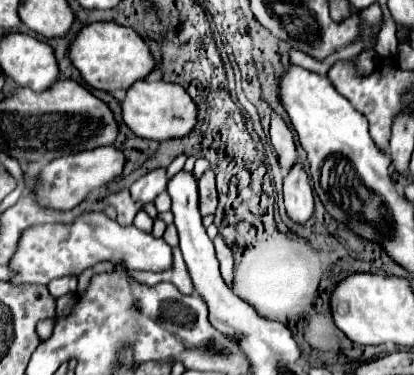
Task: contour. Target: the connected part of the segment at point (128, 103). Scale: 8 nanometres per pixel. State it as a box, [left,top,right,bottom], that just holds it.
[121,80,199,142]

